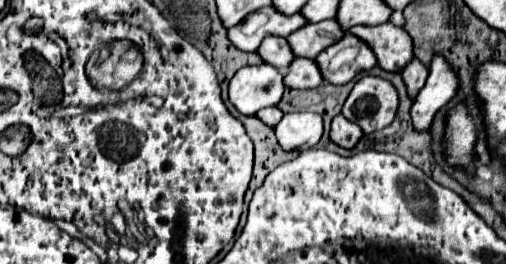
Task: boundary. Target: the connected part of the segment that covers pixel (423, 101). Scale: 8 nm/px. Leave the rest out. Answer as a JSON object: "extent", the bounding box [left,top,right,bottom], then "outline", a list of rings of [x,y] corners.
{"extent":[410,57,458,133],"outline":[[[434,57],[430,65],[430,75],[422,91],[418,93],[418,99],[412,103],[410,117],[414,123],[414,129],[418,133],[426,131],[436,115],[454,95],[458,89],[458,77],[450,69],[444,57]]]}

